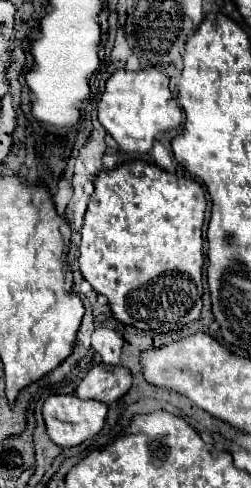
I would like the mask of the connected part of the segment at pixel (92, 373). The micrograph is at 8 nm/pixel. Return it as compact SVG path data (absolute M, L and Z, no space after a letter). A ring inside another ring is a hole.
M97 364L85 374L75 394L83 400L93 398L103 404L111 404L119 400L129 388L131 388L131 372L127 368Z

